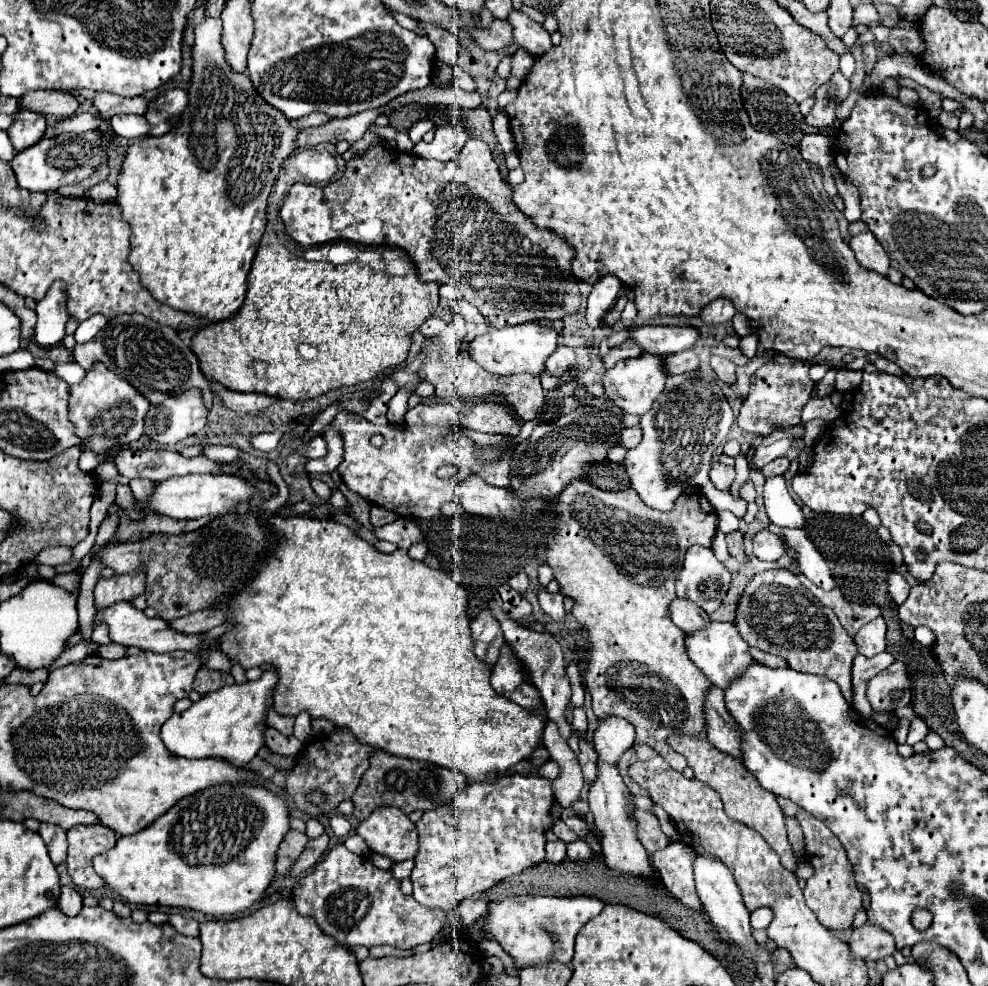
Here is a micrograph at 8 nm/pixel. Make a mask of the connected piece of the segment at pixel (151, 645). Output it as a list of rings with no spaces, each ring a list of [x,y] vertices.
[[[118,602],[116,606],[110,606],[106,612],[98,612],[96,618],[108,624],[110,640],[118,642],[122,646],[138,646],[138,648],[154,652],[154,654],[168,654],[168,652],[174,652],[174,650],[198,652],[204,644],[208,644],[210,650],[222,652],[218,640],[208,640],[204,634],[182,634],[178,630],[172,630],[170,622],[166,622],[162,618],[148,618],[142,610],[134,608],[130,602]]]

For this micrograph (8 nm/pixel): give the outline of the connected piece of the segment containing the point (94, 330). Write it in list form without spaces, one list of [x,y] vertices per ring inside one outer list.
[[[92,316],[88,322],[82,322],[82,324],[78,326],[76,334],[74,334],[76,342],[78,342],[78,344],[90,342],[90,340],[100,332],[100,328],[104,328],[106,322],[108,322],[108,320],[106,320],[104,316]]]

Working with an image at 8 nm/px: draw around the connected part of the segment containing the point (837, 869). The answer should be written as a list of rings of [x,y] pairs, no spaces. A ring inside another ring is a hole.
[[[800,810],[796,818],[804,830],[806,854],[810,854],[808,860],[814,866],[814,876],[808,878],[806,888],[804,888],[804,900],[806,900],[808,908],[818,916],[818,920],[828,930],[848,930],[848,928],[852,928],[854,914],[863,907],[863,903],[862,894],[858,894],[854,888],[848,888],[848,886],[836,888],[834,886],[834,884],[856,884],[850,862],[846,858],[846,850],[842,848],[840,840],[820,820],[812,818],[812,814]]]

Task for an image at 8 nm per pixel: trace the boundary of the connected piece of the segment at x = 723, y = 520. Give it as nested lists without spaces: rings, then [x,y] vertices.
[[[720,510],[718,512],[718,530],[722,530],[724,534],[738,530],[738,518],[728,510]]]

